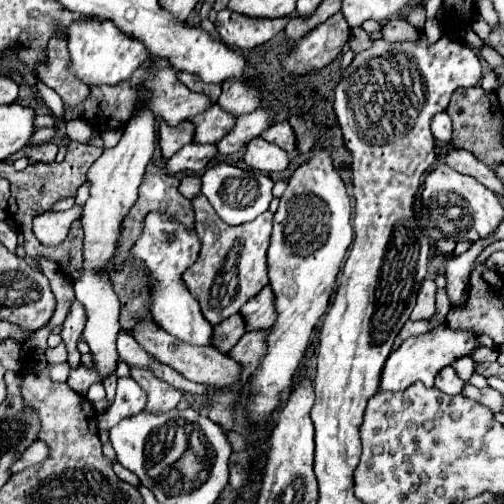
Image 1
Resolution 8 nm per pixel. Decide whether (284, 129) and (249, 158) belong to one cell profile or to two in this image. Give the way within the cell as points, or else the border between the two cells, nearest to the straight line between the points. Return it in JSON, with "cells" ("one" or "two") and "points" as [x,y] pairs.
{"cells":"two","points":[[262,135],[262,138],[264,138],[265,141],[277,144],[277,147],[284,149],[289,154],[289,157],[291,159]]}

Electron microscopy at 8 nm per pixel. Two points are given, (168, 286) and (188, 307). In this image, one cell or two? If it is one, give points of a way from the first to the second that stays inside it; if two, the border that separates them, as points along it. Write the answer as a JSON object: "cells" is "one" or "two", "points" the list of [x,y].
{"cells":"one","points":[[176,298]]}

